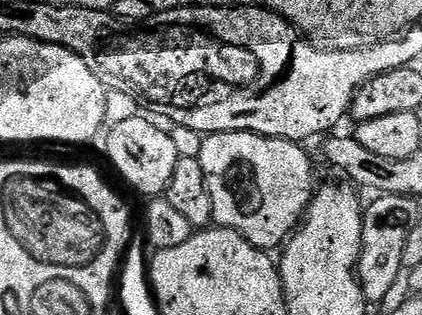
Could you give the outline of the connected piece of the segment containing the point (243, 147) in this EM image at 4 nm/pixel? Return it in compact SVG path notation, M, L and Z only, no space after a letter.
M227 131L207 136L200 164L210 193L217 227L237 231L261 251L271 252L288 242L312 202L312 163L305 148L288 139L271 139L249 131Z

